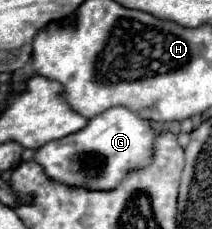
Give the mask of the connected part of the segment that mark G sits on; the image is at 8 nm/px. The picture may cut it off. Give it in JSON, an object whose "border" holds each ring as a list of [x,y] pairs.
{"border":[[[115,106],[91,118],[89,126],[83,130],[41,146],[35,152],[33,160],[51,180],[63,182],[65,186],[85,190],[113,190],[127,174],[141,170],[153,162],[157,138],[159,130],[155,130],[149,120],[139,118],[125,106]]]}

